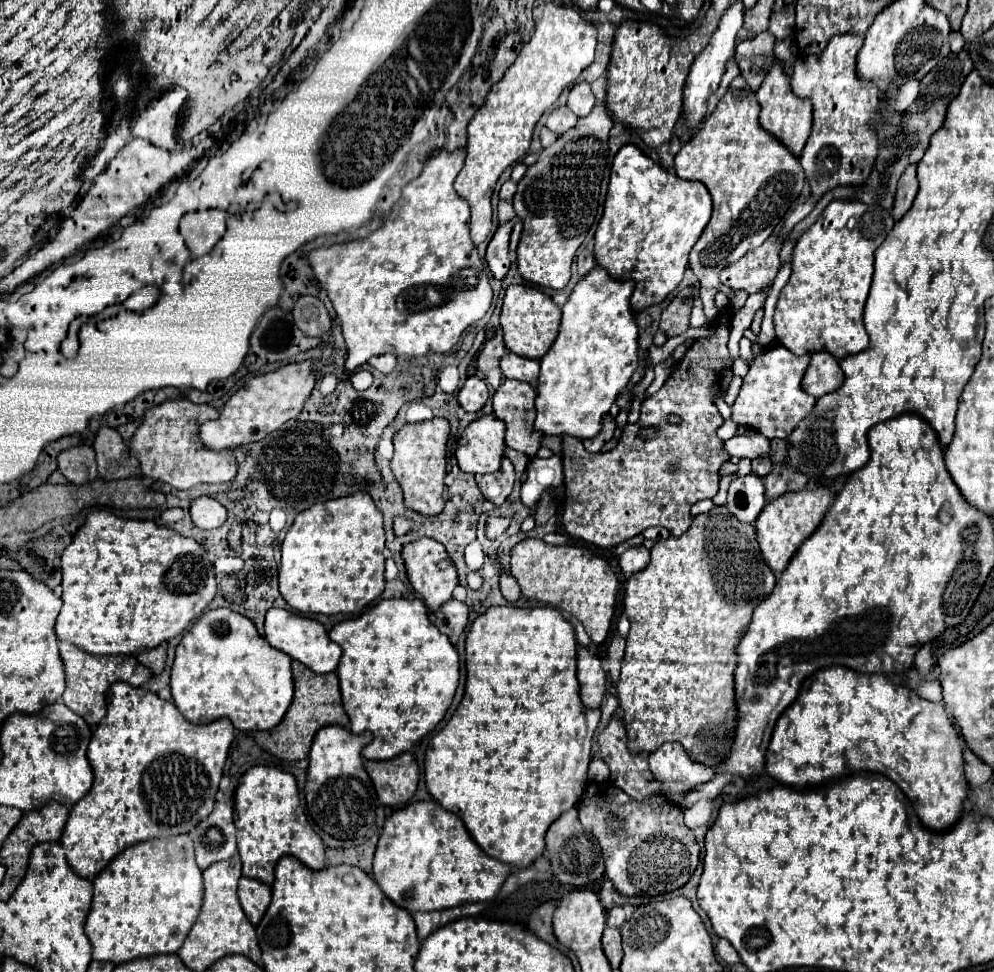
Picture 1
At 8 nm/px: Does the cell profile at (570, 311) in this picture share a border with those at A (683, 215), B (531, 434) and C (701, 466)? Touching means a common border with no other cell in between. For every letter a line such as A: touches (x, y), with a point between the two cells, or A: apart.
A: touches (620, 279)
B: touches (535, 413)
C: touches (572, 435)

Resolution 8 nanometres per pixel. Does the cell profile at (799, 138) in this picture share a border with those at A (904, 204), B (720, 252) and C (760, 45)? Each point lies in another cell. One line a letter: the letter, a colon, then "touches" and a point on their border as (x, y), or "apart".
A: apart
B: touches (769, 131)
C: touches (764, 75)

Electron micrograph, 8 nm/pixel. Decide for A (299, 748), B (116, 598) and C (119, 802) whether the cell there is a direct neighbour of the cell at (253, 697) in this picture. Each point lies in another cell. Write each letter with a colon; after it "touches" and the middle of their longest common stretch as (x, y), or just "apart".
A: touches (288, 706)
B: touches (193, 623)
C: touches (203, 723)

